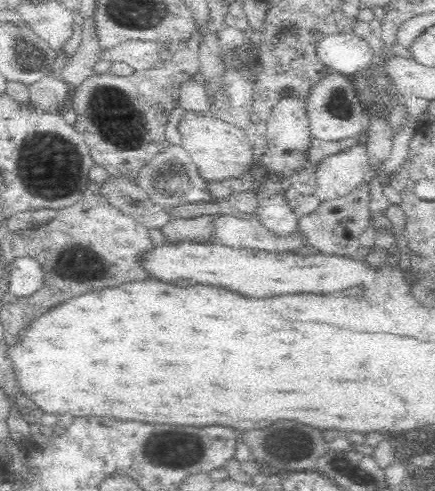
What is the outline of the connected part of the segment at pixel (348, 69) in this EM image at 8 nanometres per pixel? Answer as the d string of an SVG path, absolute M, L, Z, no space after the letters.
M351 31L324 35L315 43L314 49L323 66L331 67L331 73L339 73L345 78L369 67L374 59L369 43Z

